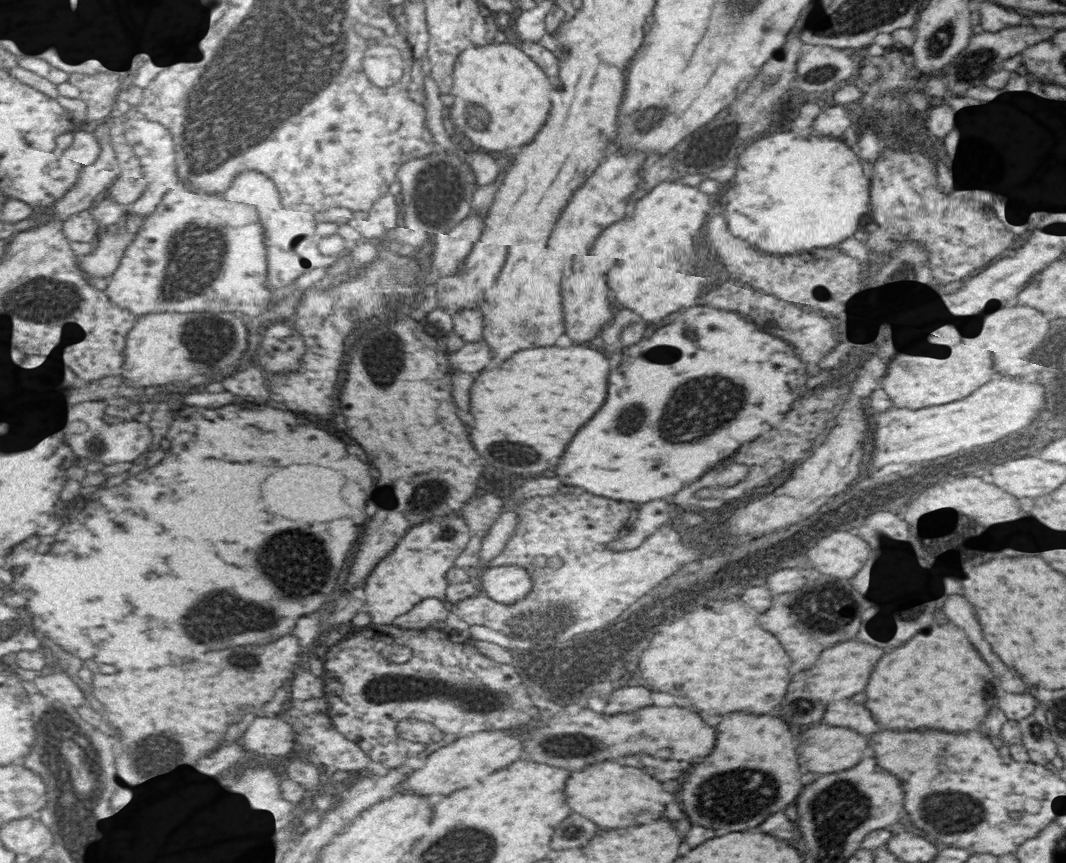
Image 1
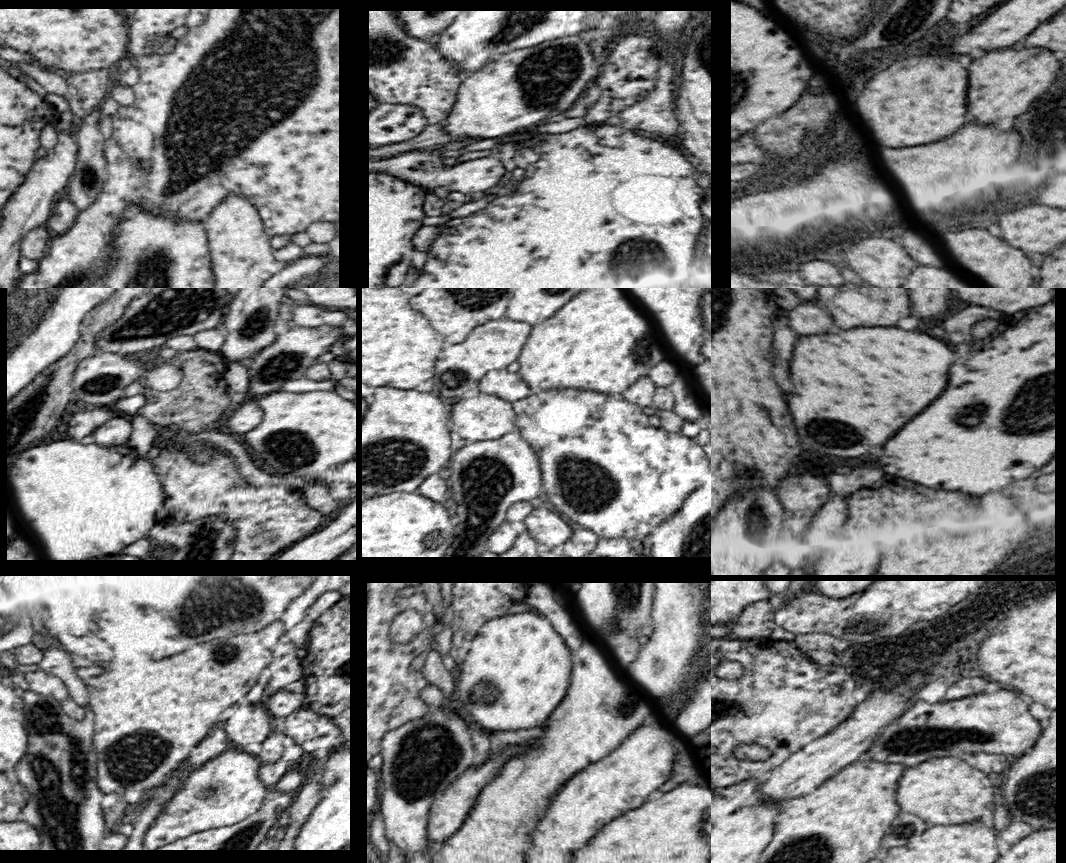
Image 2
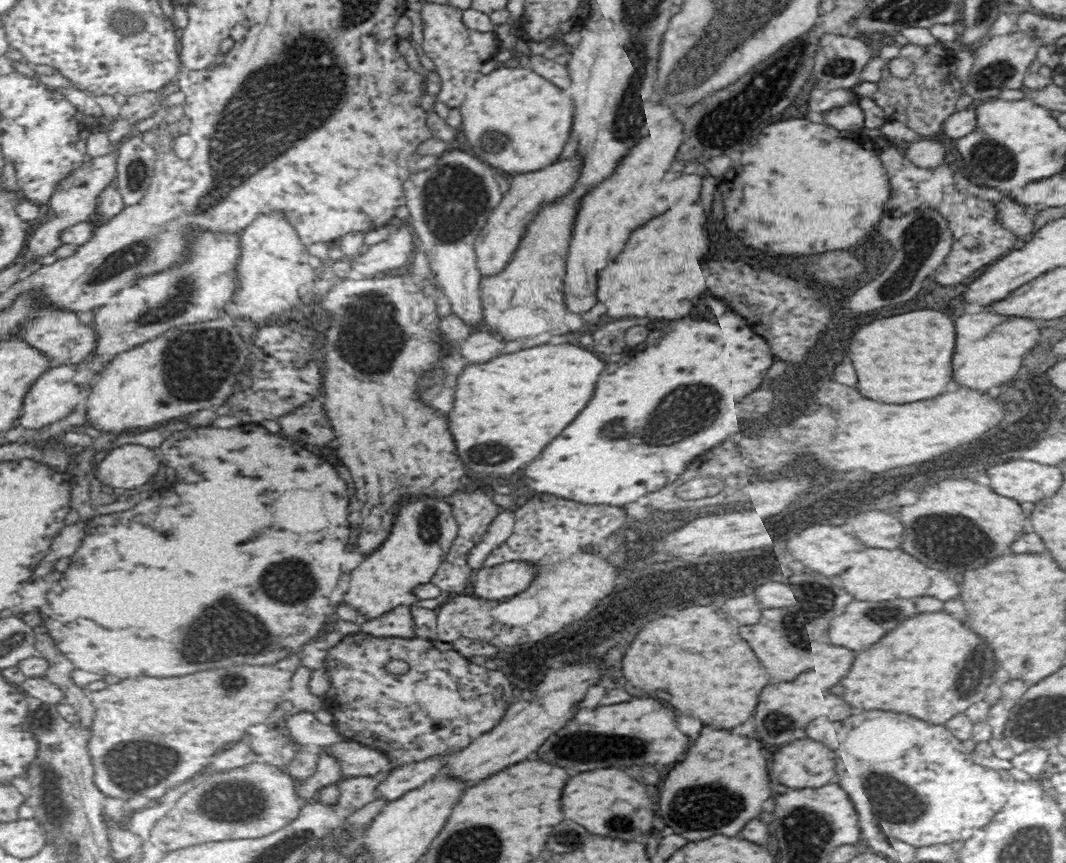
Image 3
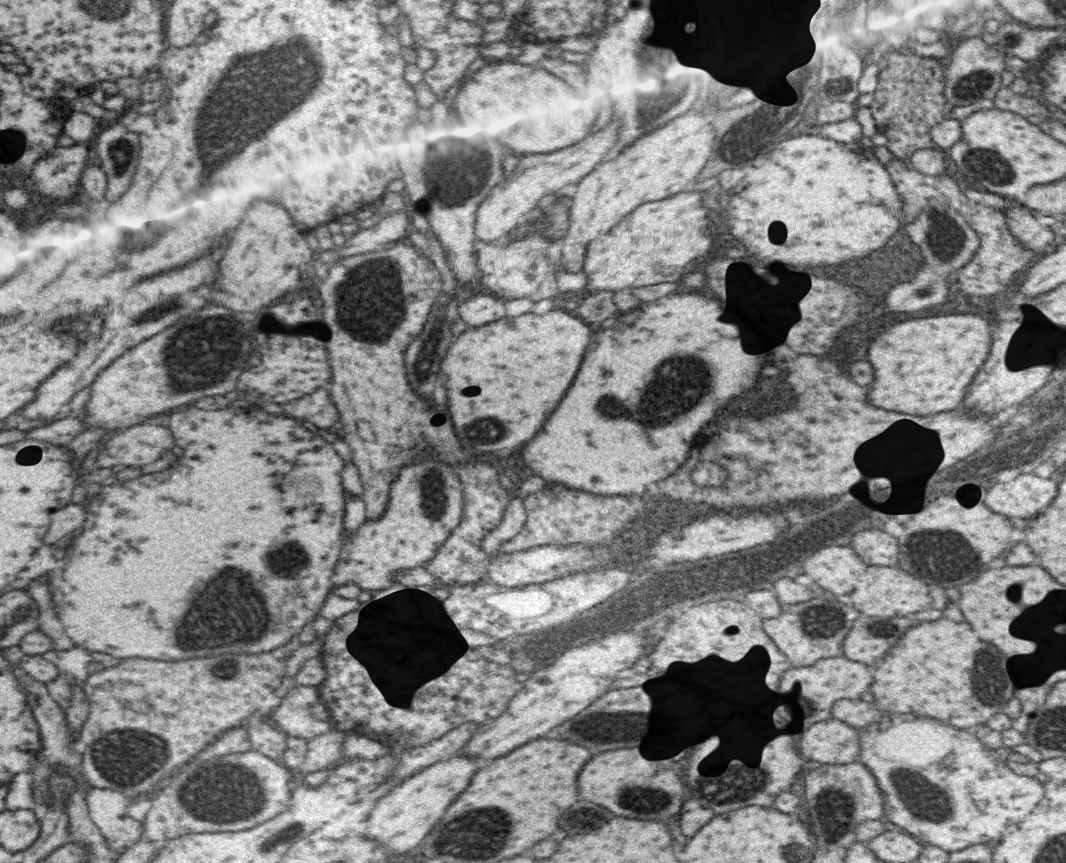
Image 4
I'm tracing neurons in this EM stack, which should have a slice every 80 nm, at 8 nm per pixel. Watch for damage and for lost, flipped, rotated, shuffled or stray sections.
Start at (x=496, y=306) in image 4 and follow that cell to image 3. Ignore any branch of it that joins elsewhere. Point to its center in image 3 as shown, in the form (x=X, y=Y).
(x=480, y=347)

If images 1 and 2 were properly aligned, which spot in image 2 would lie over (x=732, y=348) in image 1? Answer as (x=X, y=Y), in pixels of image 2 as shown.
(x=745, y=35)

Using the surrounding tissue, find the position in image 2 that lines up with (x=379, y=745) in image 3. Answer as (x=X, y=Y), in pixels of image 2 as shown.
(x=711, y=757)

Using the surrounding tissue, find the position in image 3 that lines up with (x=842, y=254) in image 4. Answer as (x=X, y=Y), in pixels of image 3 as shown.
(x=824, y=252)

